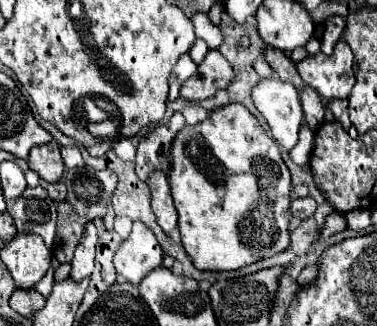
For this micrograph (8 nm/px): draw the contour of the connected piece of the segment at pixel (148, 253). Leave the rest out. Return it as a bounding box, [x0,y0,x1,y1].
[113,221,163,285]

